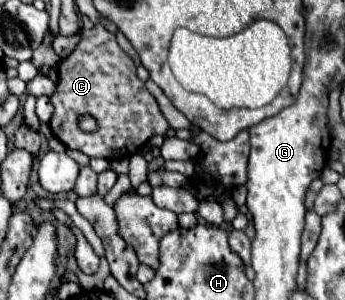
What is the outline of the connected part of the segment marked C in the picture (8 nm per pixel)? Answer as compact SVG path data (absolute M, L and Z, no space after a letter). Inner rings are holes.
M100 24L90 30L82 28L78 34L82 38L72 54L60 60L60 78L54 94L50 96L54 106L54 114L50 118L52 134L66 148L80 150L90 158L116 160L124 158L124 150L128 158L142 150L150 136L164 136L170 126L162 116L156 98L136 76L134 60L118 46L116 36ZM84 112L98 120L98 130L94 134L84 134L76 124L76 118Z

